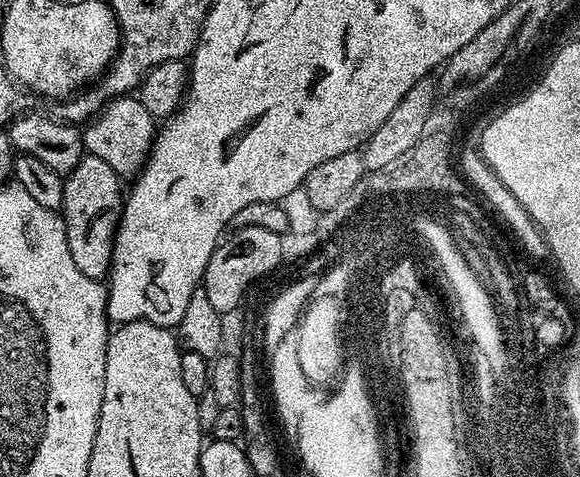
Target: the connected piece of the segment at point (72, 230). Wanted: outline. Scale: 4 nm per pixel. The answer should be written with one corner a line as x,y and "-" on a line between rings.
85,154
75,169
66,173
61,215
69,242
69,254
73,254
73,262
85,278
102,281
110,273
115,232
119,229
119,211
125,199
125,188
119,184
122,184
121,178
113,166
90,154

